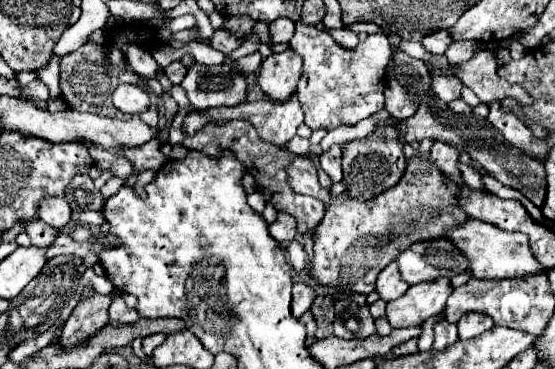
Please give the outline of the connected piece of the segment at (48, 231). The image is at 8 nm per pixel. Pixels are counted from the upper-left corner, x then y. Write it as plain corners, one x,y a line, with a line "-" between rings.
34,219
30,221
30,225
26,227
26,233
30,235
32,239
32,245
38,245
38,247
50,247
54,243
54,239
58,237
58,229
46,225
44,221
40,219

